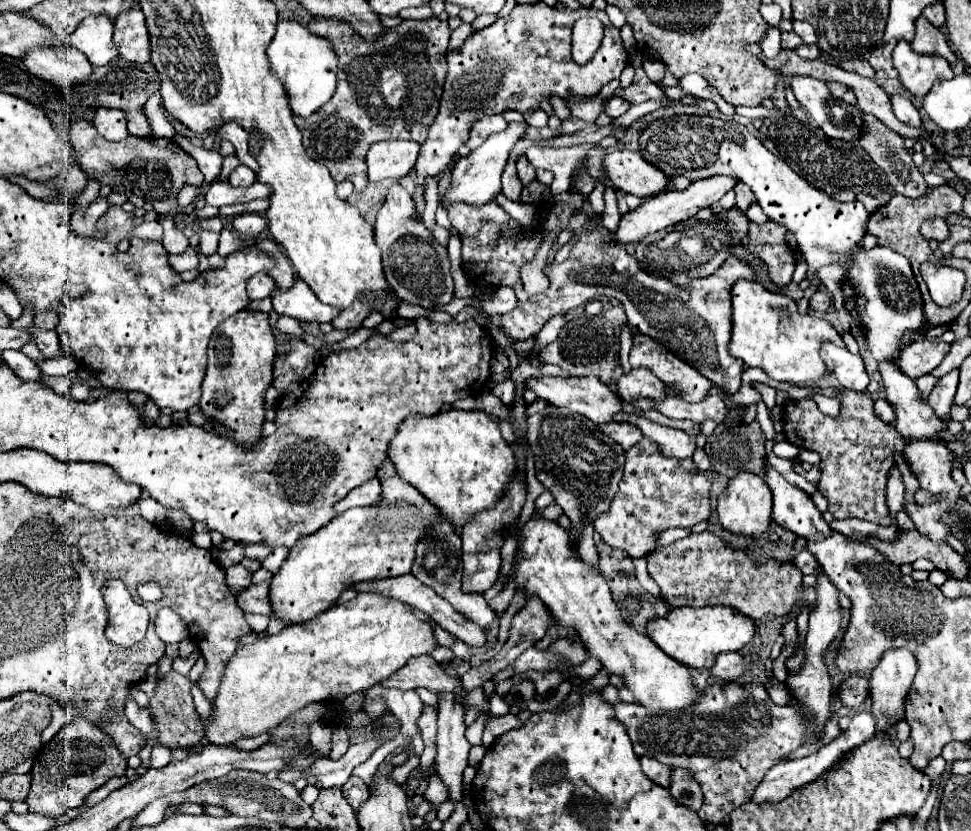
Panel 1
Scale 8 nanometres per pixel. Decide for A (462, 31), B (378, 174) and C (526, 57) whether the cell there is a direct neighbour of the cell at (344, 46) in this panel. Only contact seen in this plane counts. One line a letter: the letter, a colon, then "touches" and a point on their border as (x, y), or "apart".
A: touches (448, 41)
B: touches (380, 141)
C: touches (440, 98)

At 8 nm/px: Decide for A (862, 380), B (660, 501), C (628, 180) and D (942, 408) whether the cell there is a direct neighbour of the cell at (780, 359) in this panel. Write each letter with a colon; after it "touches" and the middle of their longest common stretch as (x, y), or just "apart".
A: touches (821, 356)
B: apart
C: apart
D: apart

